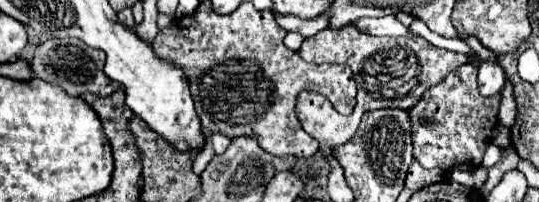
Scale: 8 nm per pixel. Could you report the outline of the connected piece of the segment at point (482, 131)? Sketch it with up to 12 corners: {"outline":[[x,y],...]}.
{"outline":[[465,63],[409,111],[413,157],[445,173],[481,165],[501,95]]}

